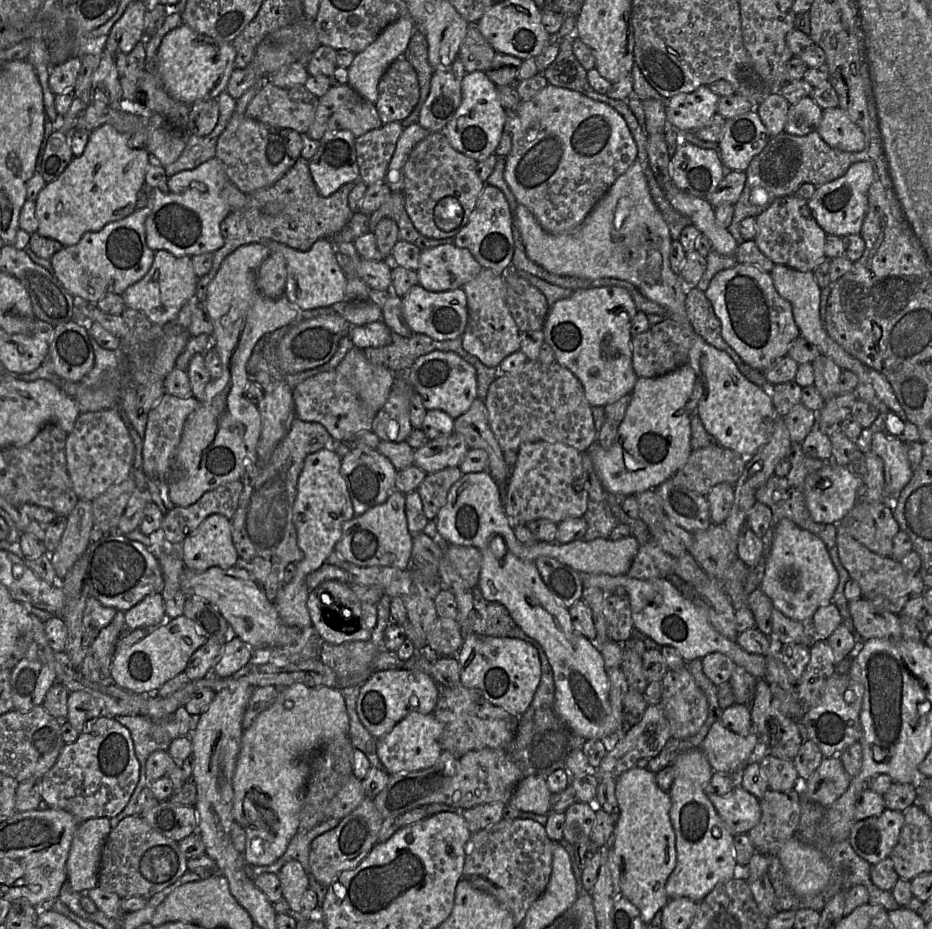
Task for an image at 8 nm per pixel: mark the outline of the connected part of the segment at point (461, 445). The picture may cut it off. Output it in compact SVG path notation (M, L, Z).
M453 432L441 436L414 450L414 464L426 474L432 474L448 467L459 467L469 450L465 440Z

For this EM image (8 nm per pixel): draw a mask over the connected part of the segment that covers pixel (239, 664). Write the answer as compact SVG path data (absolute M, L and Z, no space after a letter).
M238 636L224 644L223 652L214 665L211 675L229 677L239 671L252 659L252 649Z

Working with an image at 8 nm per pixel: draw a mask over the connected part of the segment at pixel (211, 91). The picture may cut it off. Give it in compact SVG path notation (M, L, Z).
M182 23L163 37L157 50L155 66L167 94L176 101L191 105L196 101L217 98L226 90L235 69L235 57L236 51L231 42L199 34Z

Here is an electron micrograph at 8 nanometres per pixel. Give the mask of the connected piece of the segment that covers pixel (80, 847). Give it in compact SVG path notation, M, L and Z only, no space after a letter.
M105 817L79 823L66 862L72 890L83 894L98 886L102 849L111 830L110 819Z

